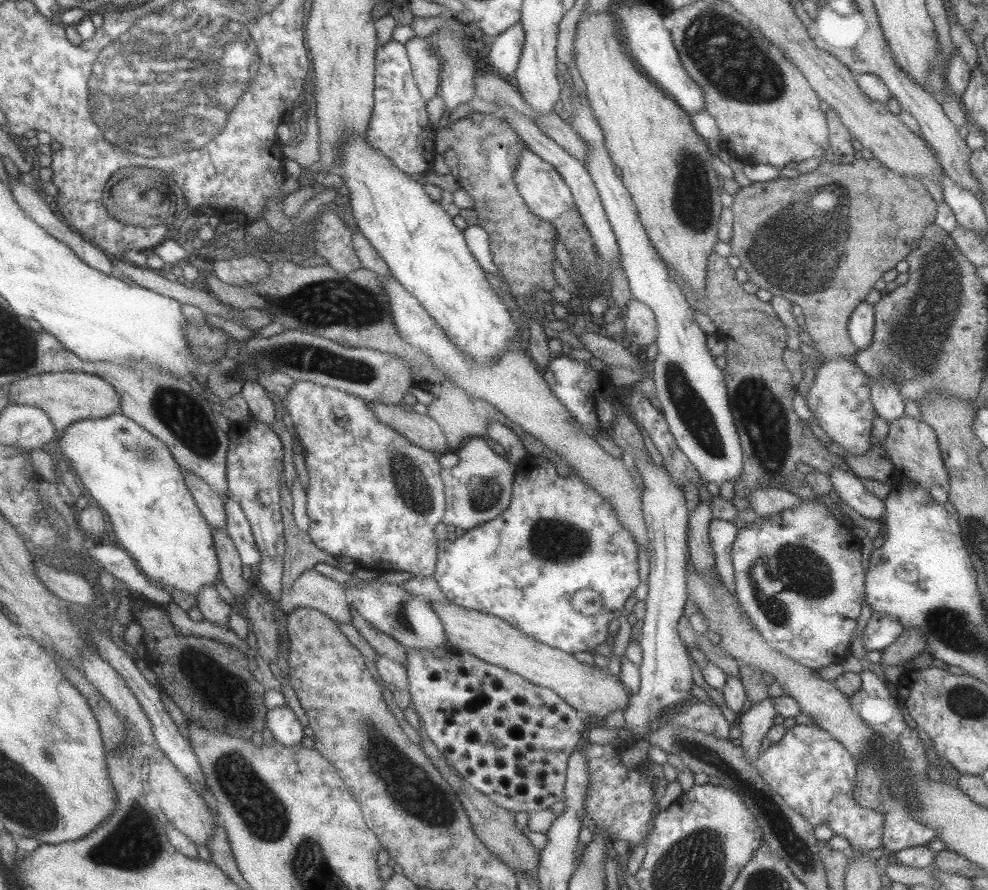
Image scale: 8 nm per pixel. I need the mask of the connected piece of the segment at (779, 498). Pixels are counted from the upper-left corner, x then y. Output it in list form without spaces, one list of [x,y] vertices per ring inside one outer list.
[[[758,488],[749,492],[747,501],[754,512],[759,515],[776,514],[781,510],[789,510],[791,506],[801,504],[801,499],[793,490],[785,491],[782,488]]]

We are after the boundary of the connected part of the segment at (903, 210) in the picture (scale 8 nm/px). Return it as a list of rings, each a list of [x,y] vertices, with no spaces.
[[[873,157],[855,159],[847,164],[821,159],[809,173],[751,182],[732,198],[730,255],[739,259],[740,268],[758,288],[800,306],[804,332],[811,337],[811,347],[818,353],[818,358],[807,358],[814,370],[831,358],[854,358],[856,348],[847,333],[849,315],[859,302],[865,300],[873,284],[885,272],[895,269],[896,264],[919,245],[923,230],[933,224],[936,214],[936,203],[917,178],[889,170]]]

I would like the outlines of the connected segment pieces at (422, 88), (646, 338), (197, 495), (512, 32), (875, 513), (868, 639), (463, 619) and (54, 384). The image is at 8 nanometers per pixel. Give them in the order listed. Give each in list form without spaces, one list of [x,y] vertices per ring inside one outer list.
[[[414,36],[404,44],[415,84],[425,103],[438,94],[441,62],[425,38]]]
[[[630,299],[626,304],[625,329],[623,333],[638,347],[652,344],[657,337],[657,326],[649,306]]]
[[[180,467],[184,474],[184,483],[187,491],[195,501],[201,516],[210,526],[225,530],[225,509],[223,509],[223,498],[212,490],[211,486],[202,482],[195,474],[188,472],[185,468]]]
[[[520,21],[498,34],[487,54],[489,69],[513,80],[524,43],[524,30]]]
[[[831,468],[829,480],[837,496],[857,514],[865,518],[879,521],[885,514],[882,500],[869,493],[853,473],[847,473],[841,468]]]
[[[872,612],[862,630],[863,647],[867,651],[881,651],[883,648],[888,648],[888,644],[891,644],[903,630],[905,628],[903,628],[903,625],[899,625],[897,619],[885,615],[885,613]]]
[[[429,601],[429,603],[439,616],[439,621],[443,623],[445,639],[451,647],[467,651],[483,662],[499,666],[508,672],[522,676],[528,682],[554,691],[585,719],[590,717],[605,719],[607,714],[615,710],[623,711],[628,706],[630,692],[606,669],[578,662],[572,654],[544,645],[513,628],[499,617],[463,608],[451,602],[439,604],[439,602]]]
[[[51,372],[31,374],[31,376],[25,376],[21,380],[5,385],[4,389],[7,391],[9,402],[39,407],[41,412],[49,417],[51,426],[55,427],[55,430],[59,430],[59,432],[63,432],[66,426],[69,426],[72,422],[83,420],[83,418],[103,418],[119,410],[119,397],[117,397],[117,391],[113,389],[113,386],[105,379],[101,379],[101,377],[87,373]]]

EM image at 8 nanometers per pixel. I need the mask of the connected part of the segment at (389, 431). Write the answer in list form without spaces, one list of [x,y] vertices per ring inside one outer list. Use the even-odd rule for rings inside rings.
[[[295,380],[291,384],[291,390],[287,392],[283,404],[289,412],[293,430],[299,438],[299,445],[304,456],[304,465],[309,476],[305,494],[306,515],[309,519],[307,531],[312,543],[319,550],[336,558],[349,556],[358,568],[365,568],[381,574],[382,572],[393,572],[395,570],[410,572],[414,575],[431,576],[434,573],[437,545],[439,544],[433,528],[436,524],[439,524],[445,510],[445,495],[443,495],[440,467],[437,462],[438,455],[409,442],[405,436],[395,432],[391,426],[385,426],[383,422],[379,422],[373,414],[371,402],[366,402],[363,398],[355,396],[355,394],[347,394],[347,392],[341,392],[341,390],[331,388],[331,386],[315,384],[315,382],[309,382],[309,380]]]

